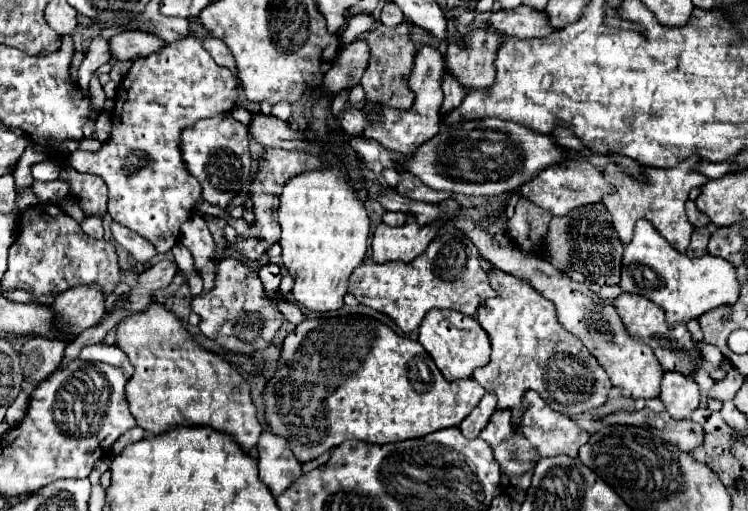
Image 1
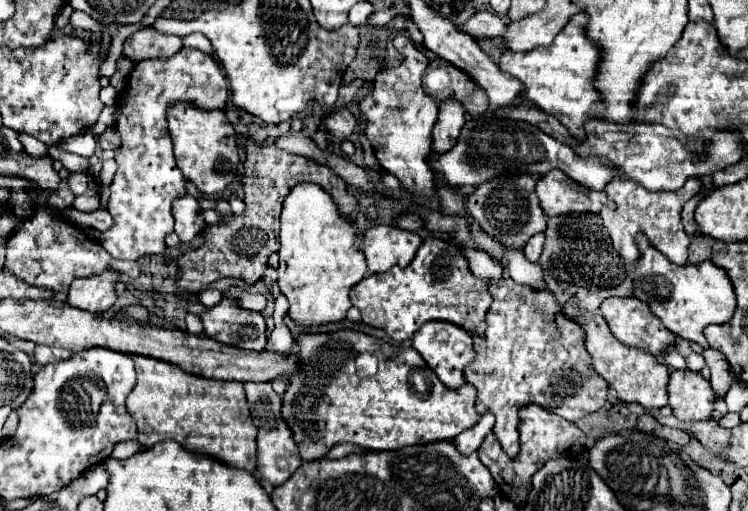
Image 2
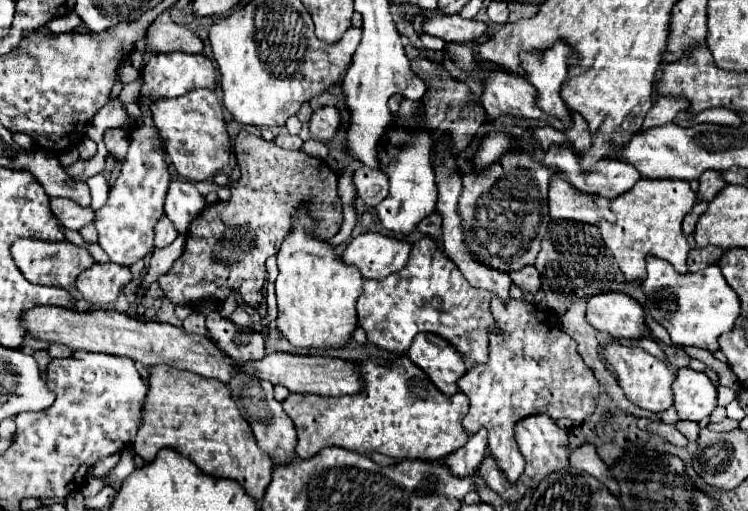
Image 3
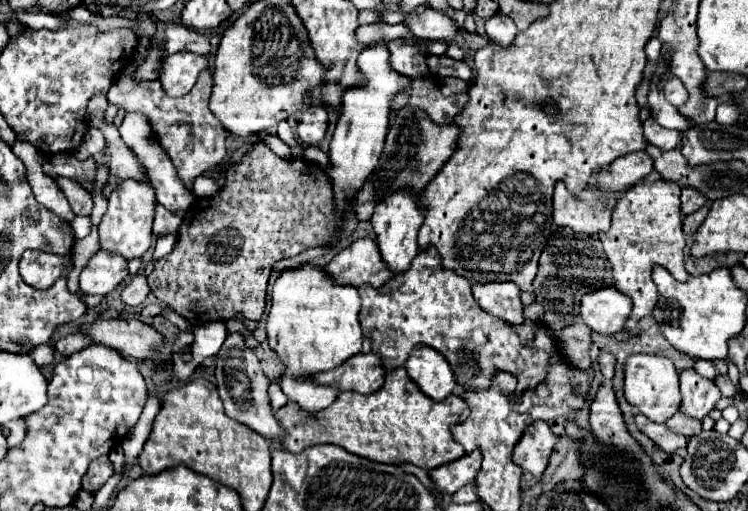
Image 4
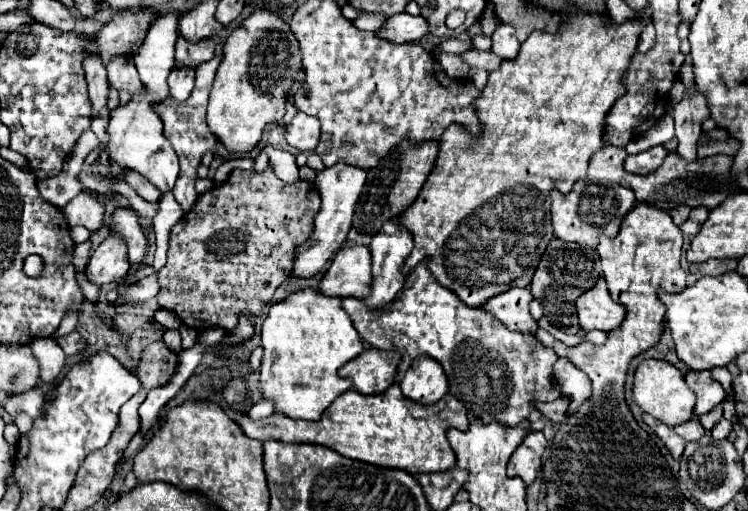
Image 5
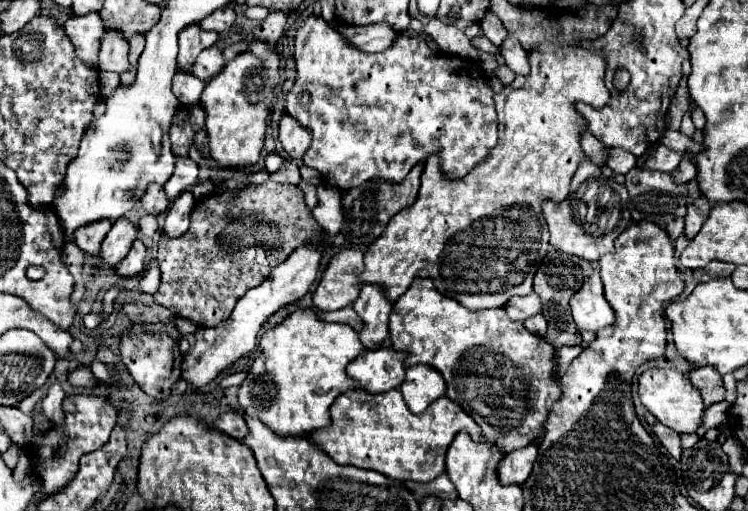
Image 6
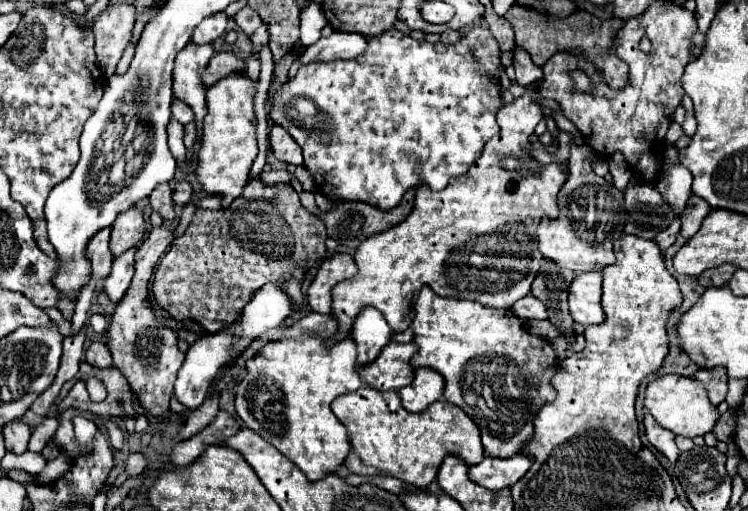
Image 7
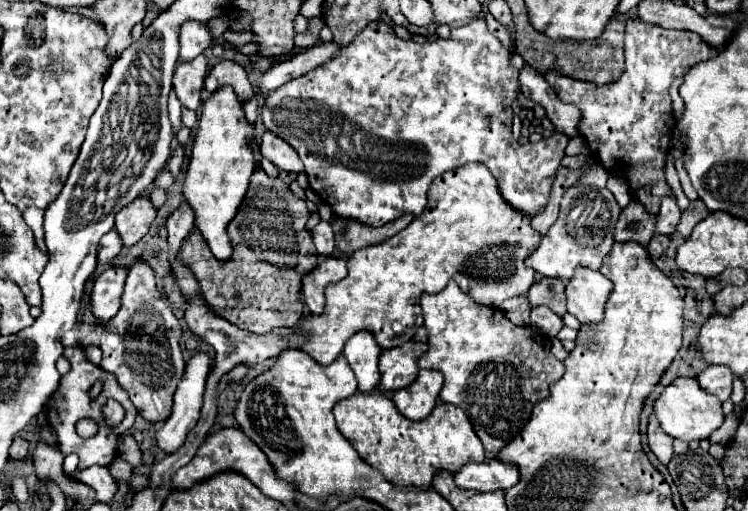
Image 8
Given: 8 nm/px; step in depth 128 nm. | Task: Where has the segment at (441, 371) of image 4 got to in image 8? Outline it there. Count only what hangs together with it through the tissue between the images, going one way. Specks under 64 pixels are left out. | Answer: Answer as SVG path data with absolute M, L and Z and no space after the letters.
M420 370L418 378L410 386L394 392L392 402L396 404L398 412L408 420L424 420L434 410L440 388L442 388L440 372Z

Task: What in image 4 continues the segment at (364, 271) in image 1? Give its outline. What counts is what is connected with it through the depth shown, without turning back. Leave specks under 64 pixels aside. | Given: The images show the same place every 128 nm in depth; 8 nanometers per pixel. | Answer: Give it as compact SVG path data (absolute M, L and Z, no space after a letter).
M436 248L420 252L412 264L412 268L418 268L418 278L408 278L408 282L404 284L400 276L400 282L396 282L394 292L382 294L382 290L372 290L368 286L358 288L362 300L362 334L364 338L370 338L374 352L384 352L384 358L390 360L388 370L404 366L412 348L424 344L434 348L448 360L456 384L464 390L490 388L494 374L508 372L518 378L518 386L514 392L514 396L518 398L524 390L536 388L546 380L550 368L550 354L538 348L524 346L520 336L508 324L504 324L500 318L488 316L488 312L484 312L476 304L470 290L470 282L442 268Z

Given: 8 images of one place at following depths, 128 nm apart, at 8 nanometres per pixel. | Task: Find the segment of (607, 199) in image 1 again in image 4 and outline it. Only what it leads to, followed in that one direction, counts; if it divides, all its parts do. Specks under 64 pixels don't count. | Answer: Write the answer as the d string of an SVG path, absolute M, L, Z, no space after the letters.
M652 182L652 184L636 184L628 192L622 194L618 206L612 216L612 228L606 234L600 234L602 248L606 258L612 264L614 286L622 294L630 296L634 302L634 310L624 324L624 332L634 332L638 322L652 314L658 302L658 290L652 284L650 272L654 266L662 266L678 282L686 282L690 276L684 268L684 232L682 232L682 216L680 216L680 186L670 182Z

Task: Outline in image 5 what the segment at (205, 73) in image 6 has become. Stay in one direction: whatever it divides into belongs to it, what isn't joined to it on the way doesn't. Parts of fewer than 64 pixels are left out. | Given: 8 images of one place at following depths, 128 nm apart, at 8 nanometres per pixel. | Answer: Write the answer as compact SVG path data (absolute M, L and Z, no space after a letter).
M178 36L176 66L194 70L212 58L214 58L214 42L212 40L202 40L200 44L188 44L182 36Z

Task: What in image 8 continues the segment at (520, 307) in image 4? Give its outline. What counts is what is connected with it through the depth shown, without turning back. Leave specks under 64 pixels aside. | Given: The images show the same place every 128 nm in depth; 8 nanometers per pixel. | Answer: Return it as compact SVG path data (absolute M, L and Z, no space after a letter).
M532 308L532 312L530 312L530 324L540 328L546 336L556 338L560 328L564 326L564 320L556 312L552 312L550 308Z

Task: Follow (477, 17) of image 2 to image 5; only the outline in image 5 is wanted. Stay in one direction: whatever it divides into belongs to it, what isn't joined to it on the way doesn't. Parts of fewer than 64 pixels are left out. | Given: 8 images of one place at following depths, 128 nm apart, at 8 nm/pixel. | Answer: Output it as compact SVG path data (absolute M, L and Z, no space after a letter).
M406 12L390 16L384 20L384 24L376 30L376 36L392 42L392 44L404 44L404 42L416 42L424 34L428 34L428 24L422 16L410 16Z

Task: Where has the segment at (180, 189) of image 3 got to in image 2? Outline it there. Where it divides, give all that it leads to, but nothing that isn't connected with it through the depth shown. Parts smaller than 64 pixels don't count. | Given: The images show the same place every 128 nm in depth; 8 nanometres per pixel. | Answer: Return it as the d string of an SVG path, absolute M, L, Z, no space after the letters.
M190 194L178 196L172 202L172 216L174 216L174 232L178 234L180 242L184 242L184 244L190 244L206 226L202 208L200 208L198 200Z

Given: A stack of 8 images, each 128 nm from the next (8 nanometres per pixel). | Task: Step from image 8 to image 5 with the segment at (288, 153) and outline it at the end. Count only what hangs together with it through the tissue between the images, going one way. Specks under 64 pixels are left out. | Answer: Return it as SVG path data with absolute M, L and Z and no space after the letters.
M298 112L290 124L286 124L286 142L294 150L310 152L320 140L320 122L314 116Z

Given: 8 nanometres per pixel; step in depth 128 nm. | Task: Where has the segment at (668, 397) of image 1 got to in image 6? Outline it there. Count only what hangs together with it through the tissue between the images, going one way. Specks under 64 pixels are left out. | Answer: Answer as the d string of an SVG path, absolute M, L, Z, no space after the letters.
M712 366L694 368L694 370L690 372L690 380L692 380L692 384L700 390L706 408L712 406L714 402L722 402L722 400L724 400L722 376L720 376L720 372L716 372L716 368L712 368Z

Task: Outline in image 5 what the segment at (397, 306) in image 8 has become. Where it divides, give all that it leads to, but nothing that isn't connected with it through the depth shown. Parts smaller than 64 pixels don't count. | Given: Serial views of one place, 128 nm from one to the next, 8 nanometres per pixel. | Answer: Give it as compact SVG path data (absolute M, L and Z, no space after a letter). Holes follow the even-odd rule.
M572 8L568 10L568 24L562 24L556 34L532 32L522 44L518 58L504 60L500 70L490 74L482 96L476 100L478 118L484 124L482 134L472 138L464 128L452 124L452 128L440 136L440 152L420 196L400 216L398 224L414 238L414 250L402 268L406 276L418 262L428 260L428 270L438 284L448 286L448 290L470 308L480 308L508 288L526 288L530 284L532 272L554 236L548 216L550 190L556 188L558 192L568 194L574 182L586 176L590 156L604 146L604 116L624 94L622 76L636 52L642 28L650 22L648 12L642 12L642 16L644 20L616 26L602 14L588 14ZM604 22L610 22L610 26L604 28Z

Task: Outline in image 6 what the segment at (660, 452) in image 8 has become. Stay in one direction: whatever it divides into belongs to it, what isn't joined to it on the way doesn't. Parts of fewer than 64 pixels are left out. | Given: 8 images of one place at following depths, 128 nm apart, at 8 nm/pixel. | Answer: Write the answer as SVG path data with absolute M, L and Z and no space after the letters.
M646 414L646 422L650 424L650 430L656 434L656 438L662 442L662 446L664 446L676 460L680 460L680 456L682 456L680 436L678 436L674 430L666 428L664 424L660 424L652 414Z

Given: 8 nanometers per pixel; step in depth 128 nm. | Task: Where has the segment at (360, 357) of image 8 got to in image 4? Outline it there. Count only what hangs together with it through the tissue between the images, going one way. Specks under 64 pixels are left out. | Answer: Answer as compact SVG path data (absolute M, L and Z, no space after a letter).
M400 192L400 196L388 196L388 200L376 206L370 222L376 232L380 256L386 268L392 272L392 278L406 272L412 264L412 258L420 252L416 244L416 236L422 226L422 218L424 218L424 208L418 206L418 196L408 196L408 192Z

